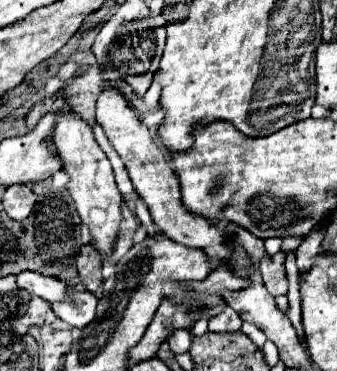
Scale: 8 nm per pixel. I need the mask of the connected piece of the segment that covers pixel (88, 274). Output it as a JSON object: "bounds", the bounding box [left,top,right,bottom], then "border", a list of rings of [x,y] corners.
{"bounds":[75,244,103,292],"border":[[[85,244],[81,252],[77,254],[75,262],[77,262],[77,270],[79,270],[83,288],[89,292],[95,292],[97,286],[101,284],[101,266],[103,266],[99,252],[91,244]]]}

